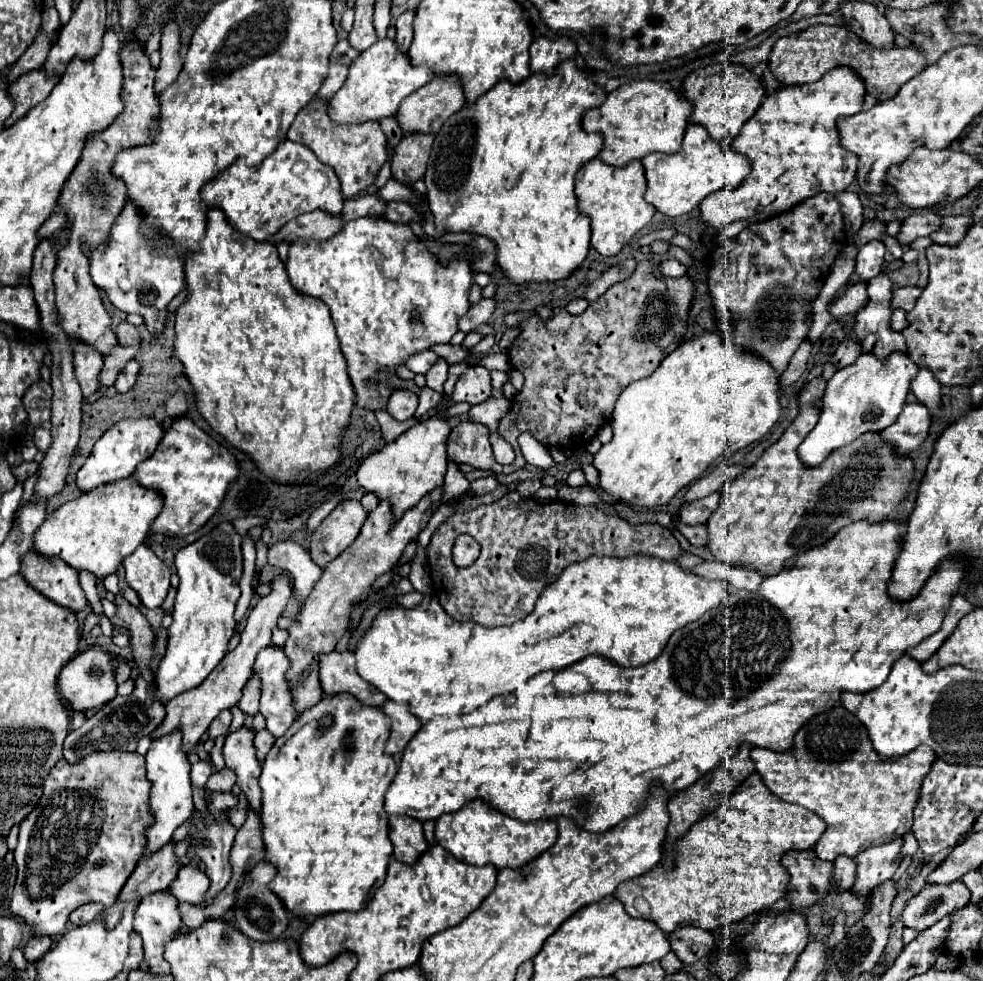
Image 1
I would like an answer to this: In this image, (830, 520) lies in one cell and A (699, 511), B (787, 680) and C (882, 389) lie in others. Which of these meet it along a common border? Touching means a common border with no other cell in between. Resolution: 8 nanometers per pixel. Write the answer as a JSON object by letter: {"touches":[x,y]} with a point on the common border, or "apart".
{"A":{"touches":[715,509]},"B":{"touches":[824,542]},"C":{"touches":[831,453]}}

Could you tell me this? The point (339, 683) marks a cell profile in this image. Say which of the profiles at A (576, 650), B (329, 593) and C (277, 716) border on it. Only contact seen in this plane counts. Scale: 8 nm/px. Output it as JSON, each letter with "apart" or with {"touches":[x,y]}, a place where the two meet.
{"A":{"touches":[367,681]},"B":{"touches":[318,671]},"C":"apart"}

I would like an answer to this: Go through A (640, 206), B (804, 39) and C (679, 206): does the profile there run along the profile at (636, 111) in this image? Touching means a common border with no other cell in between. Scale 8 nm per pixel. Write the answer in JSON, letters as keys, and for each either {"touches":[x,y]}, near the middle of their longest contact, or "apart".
{"A":{"touches":[616,166]},"B":"apart","C":{"touches":[668,153]}}

